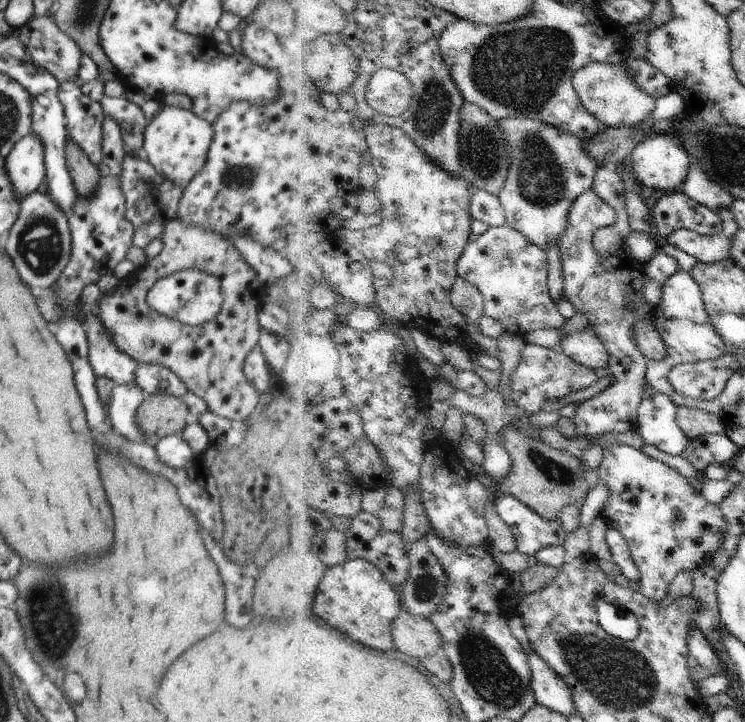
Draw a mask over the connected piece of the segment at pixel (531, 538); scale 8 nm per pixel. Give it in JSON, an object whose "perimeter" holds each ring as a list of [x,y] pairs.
{"perimeter":[[[499,495],[497,504],[500,516],[516,534],[520,553],[536,557],[550,545],[565,546],[567,535],[561,517],[548,520],[512,495]]]}

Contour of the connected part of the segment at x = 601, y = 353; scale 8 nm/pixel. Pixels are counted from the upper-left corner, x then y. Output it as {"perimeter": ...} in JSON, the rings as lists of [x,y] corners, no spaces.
{"perimeter":[[[592,326],[578,334],[566,334],[560,349],[576,362],[589,366],[596,372],[606,373],[610,366],[610,350],[600,338],[598,330]]]}

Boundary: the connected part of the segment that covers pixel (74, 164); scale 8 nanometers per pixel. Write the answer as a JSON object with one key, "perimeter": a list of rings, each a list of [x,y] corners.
{"perimeter":[[[66,134],[64,158],[78,196],[90,198],[90,194],[98,188],[100,172],[96,165],[90,162],[90,158],[68,138],[68,134]]]}

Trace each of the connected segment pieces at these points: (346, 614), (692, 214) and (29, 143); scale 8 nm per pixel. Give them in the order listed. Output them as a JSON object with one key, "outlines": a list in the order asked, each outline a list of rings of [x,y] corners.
{"outlines":[[[[363,558],[348,559],[346,564],[330,567],[324,582],[320,584],[320,592],[316,598],[316,614],[334,628],[340,628],[345,635],[352,636],[357,643],[368,644],[378,651],[396,651],[394,627],[396,620],[405,609],[402,591],[393,585],[376,564]]],[[[676,191],[663,196],[652,210],[659,241],[682,230],[698,231],[699,234],[717,235],[724,232],[725,220],[713,208],[700,204],[688,193]]],[[[30,131],[19,140],[6,158],[6,172],[14,186],[18,202],[38,190],[46,178],[44,144]]]]}

